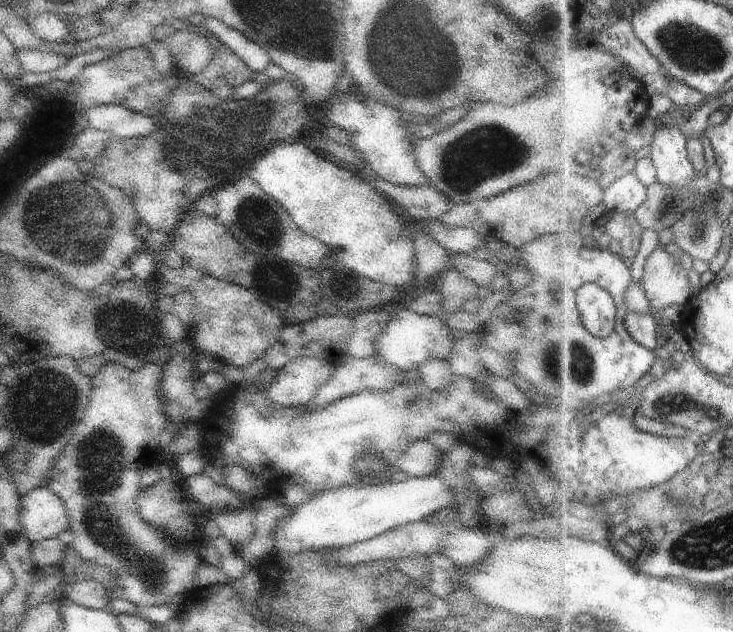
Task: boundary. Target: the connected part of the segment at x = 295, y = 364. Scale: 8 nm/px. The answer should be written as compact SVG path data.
M298 357L291 360L278 371L278 376L273 382L267 383L266 396L281 406L304 406L316 398L323 384L326 384L337 369L336 364L318 357Z

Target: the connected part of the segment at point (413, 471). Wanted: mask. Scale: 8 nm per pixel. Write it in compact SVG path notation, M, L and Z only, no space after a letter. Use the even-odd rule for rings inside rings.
M427 439L416 440L404 452L400 464L401 470L411 477L436 475L442 464L442 452Z

